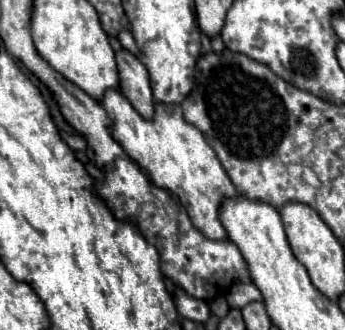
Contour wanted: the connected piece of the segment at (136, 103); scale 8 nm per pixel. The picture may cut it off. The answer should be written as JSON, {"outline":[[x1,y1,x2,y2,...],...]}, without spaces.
{"outline":[[119,50,115,56,117,56,119,76,121,76,121,94,133,104,133,108,145,120,151,120,155,114,155,102,151,94,147,68,127,50]]}

